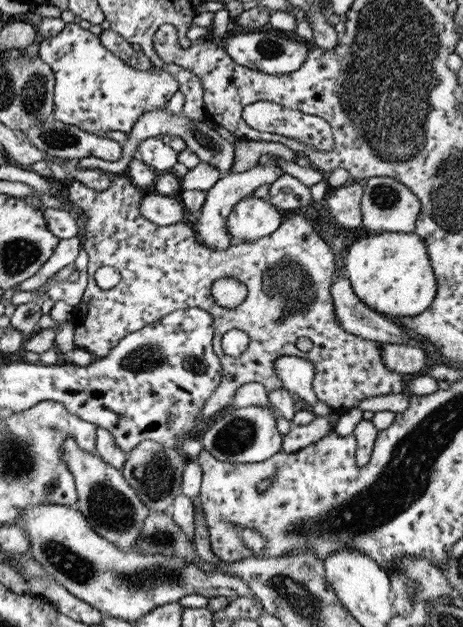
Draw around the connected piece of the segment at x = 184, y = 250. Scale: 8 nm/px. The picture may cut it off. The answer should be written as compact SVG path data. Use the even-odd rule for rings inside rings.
M114 175L111 186L103 192L95 192L79 181L69 180L63 186L64 194L75 208L79 208L87 221L81 227L80 246L87 253L87 284L80 298L79 304L73 307L69 320L73 324L73 344L82 348L92 358L104 357L109 349L125 335L143 328L146 324L169 314L171 311L200 308L209 313L212 318L212 349L221 365L219 384L211 392L211 396L203 402L197 420L210 421L220 411L231 406L235 390L249 382L259 382L266 393L281 389L281 381L275 375L273 360L279 356L298 356L313 363L314 380L311 390L316 399L325 402L331 410L339 414L347 412L357 406L357 402L371 398L371 396L385 396L404 391L404 376L385 368L381 361L380 342L363 340L359 336L347 333L335 321L333 303L331 303L330 286L333 272L339 262L333 258L332 247L327 246L311 226L311 220L299 214L281 222L281 224L267 236L259 240L229 245L224 251L207 248L195 238L195 231L191 224L177 222L167 226L153 224L139 214L139 200L143 192L131 184L124 175ZM101 266L115 268L119 272L119 284L107 290L101 290L93 282L93 272ZM219 278L235 278L247 288L247 296L237 307L220 307L210 294L211 284ZM230 328L242 330L248 336L247 348L237 357L226 355L220 347L220 338ZM297 338L309 338L311 349L306 353L295 347Z

